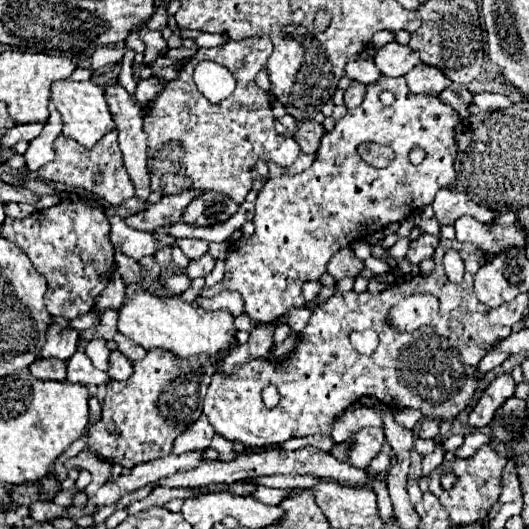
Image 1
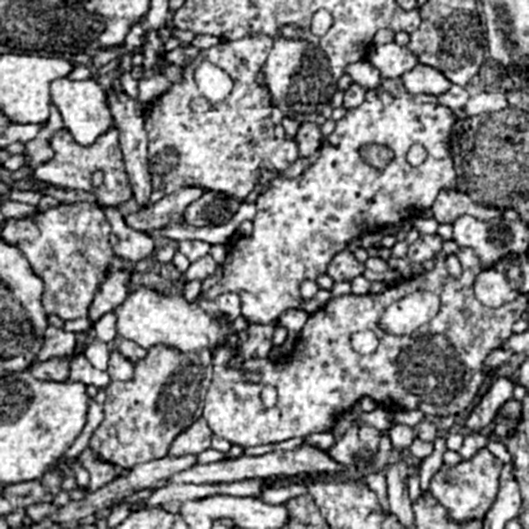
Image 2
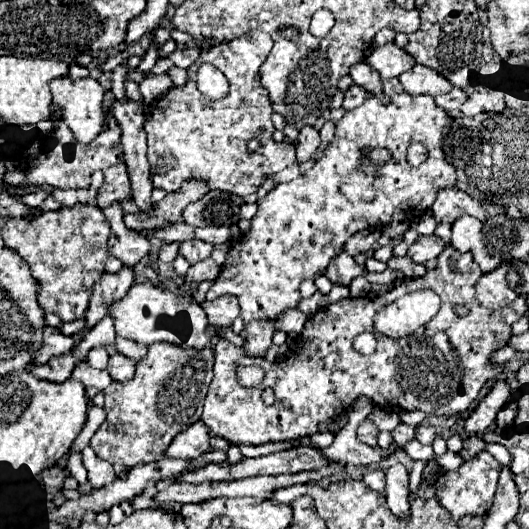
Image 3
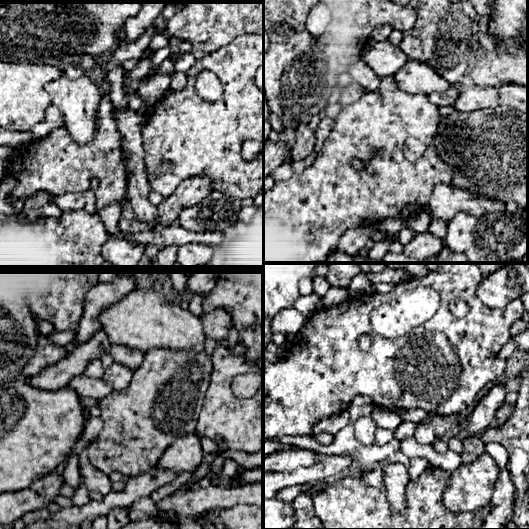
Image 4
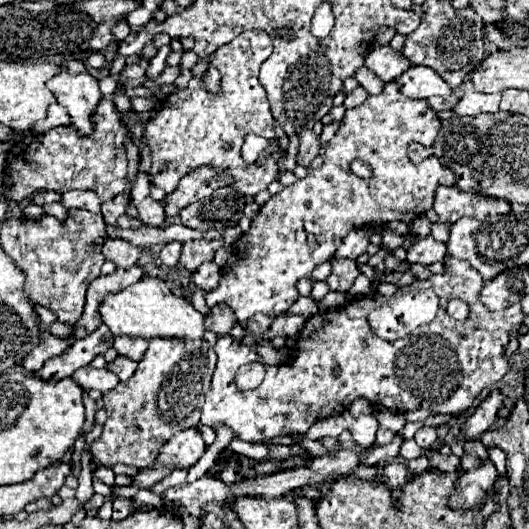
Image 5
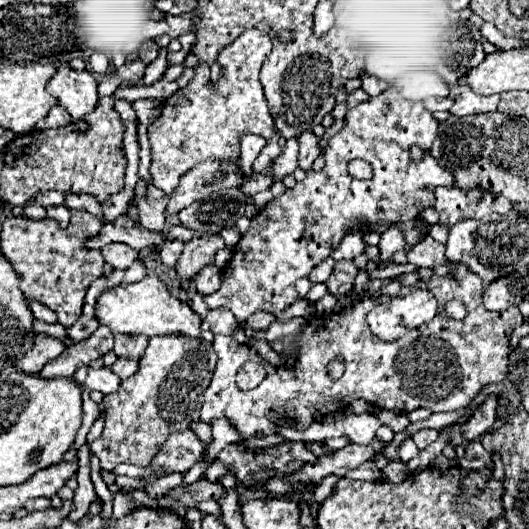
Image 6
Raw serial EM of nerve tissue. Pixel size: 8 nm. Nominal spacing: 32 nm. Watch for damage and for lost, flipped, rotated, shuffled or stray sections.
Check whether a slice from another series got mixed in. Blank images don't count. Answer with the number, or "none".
none

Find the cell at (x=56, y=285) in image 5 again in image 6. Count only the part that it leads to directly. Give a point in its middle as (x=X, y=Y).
(x=57, y=266)

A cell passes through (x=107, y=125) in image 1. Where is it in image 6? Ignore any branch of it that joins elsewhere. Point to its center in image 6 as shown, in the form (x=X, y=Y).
(x=78, y=92)

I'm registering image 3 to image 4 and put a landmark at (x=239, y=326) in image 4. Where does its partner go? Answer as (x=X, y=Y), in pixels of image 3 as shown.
(x=243, y=317)

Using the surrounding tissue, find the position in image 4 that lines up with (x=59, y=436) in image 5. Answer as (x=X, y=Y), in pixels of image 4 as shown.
(x=55, y=445)

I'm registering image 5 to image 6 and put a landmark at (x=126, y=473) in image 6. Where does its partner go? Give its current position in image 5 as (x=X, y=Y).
(x=126, y=473)

